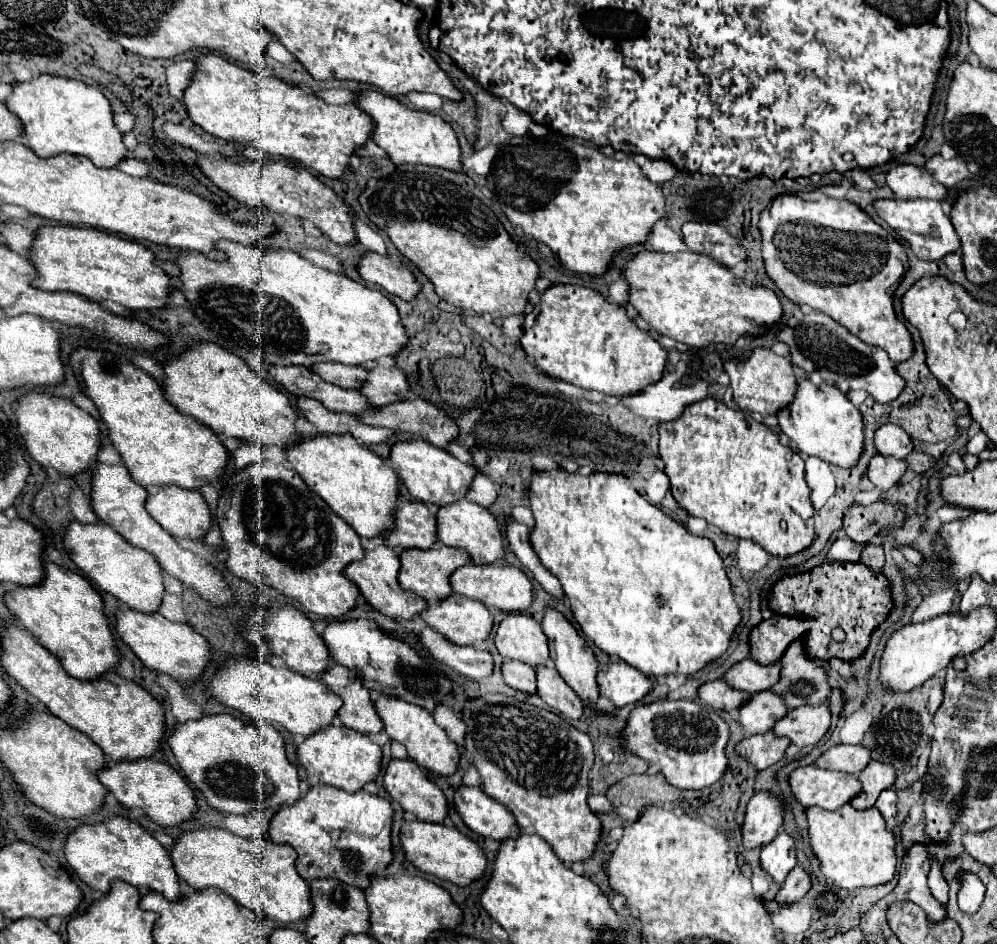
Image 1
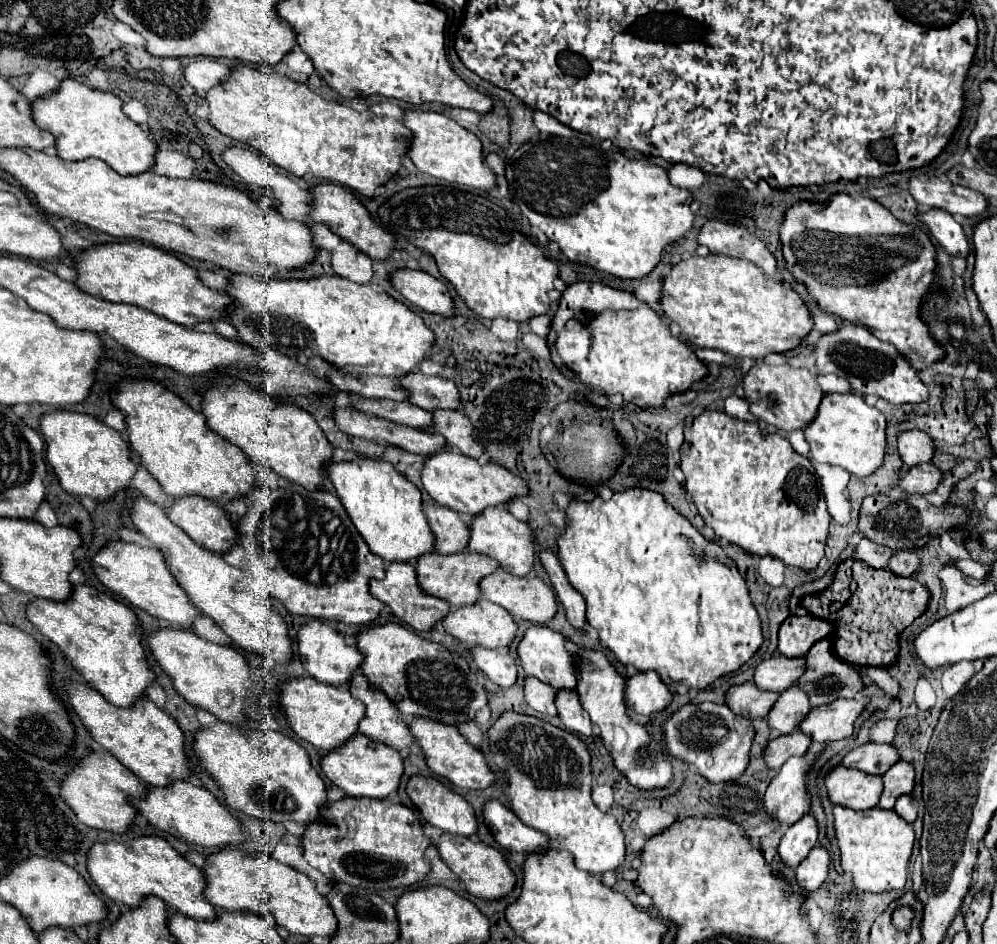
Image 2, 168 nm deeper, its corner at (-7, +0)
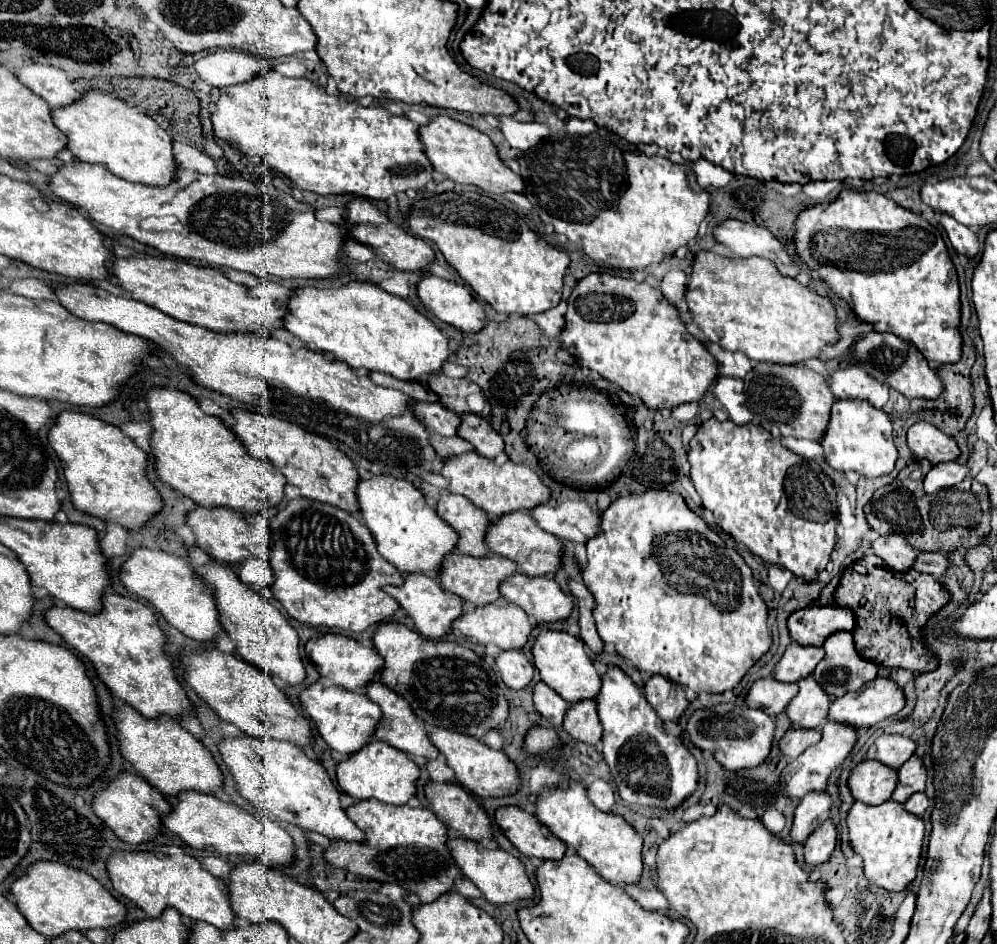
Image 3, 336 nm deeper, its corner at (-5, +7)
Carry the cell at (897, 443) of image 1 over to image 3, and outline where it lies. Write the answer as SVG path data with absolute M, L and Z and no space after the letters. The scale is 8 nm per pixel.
M918 421L908 429L908 447L916 459L928 459L932 465L958 459L956 441L926 421Z

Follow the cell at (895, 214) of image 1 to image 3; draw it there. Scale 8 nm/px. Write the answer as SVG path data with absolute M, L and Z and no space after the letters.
M942 215L940 217L944 229L948 231L948 239L952 243L952 247L956 249L956 253L960 255L966 255L968 259L974 259L980 251L980 245L978 245L978 237L972 229L960 225L958 221L952 221L952 217L948 215Z

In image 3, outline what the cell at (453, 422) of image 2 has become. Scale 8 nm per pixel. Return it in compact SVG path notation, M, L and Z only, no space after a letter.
M472 413L462 415L462 425L458 427L458 435L470 441L476 447L476 453L494 459L498 453L504 453L504 439L500 433L492 429L492 425Z

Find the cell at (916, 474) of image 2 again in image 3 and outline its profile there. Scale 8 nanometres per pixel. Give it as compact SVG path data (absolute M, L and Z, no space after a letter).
M956 461L950 463L940 463L930 469L930 473L924 479L924 491L926 493L936 493L944 487L954 487L958 485L966 475L970 473L970 467L960 465Z

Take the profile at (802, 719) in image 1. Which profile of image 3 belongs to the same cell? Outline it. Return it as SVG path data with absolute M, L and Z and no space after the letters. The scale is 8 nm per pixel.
M876 677L868 687L846 693L830 705L830 721L854 727L874 727L876 723L900 713L906 705L902 687L892 677Z

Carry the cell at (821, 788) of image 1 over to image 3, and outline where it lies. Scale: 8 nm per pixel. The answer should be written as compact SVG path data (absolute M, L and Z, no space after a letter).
M866 759L850 775L850 789L856 799L866 805L880 805L888 801L896 789L896 769L880 761Z

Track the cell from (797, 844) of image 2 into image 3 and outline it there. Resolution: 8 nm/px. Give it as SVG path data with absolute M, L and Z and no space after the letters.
M826 791L820 793L808 793L800 799L796 811L794 811L794 825L792 825L792 839L798 843L804 843L808 835L830 817L832 797Z

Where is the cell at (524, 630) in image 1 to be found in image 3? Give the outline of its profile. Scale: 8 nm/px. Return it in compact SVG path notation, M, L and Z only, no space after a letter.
M546 631L546 635L540 635L532 647L536 669L540 671L542 681L552 687L562 699L568 703L584 701L584 699L596 699L600 693L600 675L592 663L590 653L586 651L584 641L578 637L564 633L564 631Z

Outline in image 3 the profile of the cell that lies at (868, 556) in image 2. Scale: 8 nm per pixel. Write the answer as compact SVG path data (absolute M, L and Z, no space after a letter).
M890 533L884 537L878 537L872 543L872 551L886 561L886 565L898 573L904 573L912 569L912 561L916 561L916 549L900 537L900 533Z

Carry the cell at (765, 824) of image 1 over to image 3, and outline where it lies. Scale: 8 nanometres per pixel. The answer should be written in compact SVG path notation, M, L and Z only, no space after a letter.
M826 721L824 727L822 727L822 739L808 747L798 759L794 759L792 763L786 765L786 769L782 771L782 777L780 777L780 785L782 789L792 797L792 799L802 799L806 793L810 791L824 791L826 789L826 783L828 783L828 777L832 775L834 769L838 769L844 759L852 753L854 745L858 741L858 731L856 727L852 725L846 725L846 723L836 723L836 721Z

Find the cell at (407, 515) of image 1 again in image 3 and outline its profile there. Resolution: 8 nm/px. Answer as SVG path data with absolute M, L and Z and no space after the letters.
M446 493L438 501L438 515L460 533L458 553L472 557L488 557L486 531L492 525L490 515L478 509L472 501L462 495Z

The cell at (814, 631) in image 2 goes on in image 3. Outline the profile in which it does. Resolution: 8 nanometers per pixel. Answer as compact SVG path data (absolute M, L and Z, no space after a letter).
M806 607L790 615L788 631L800 645L822 647L824 641L836 631L852 631L856 617L844 607Z

